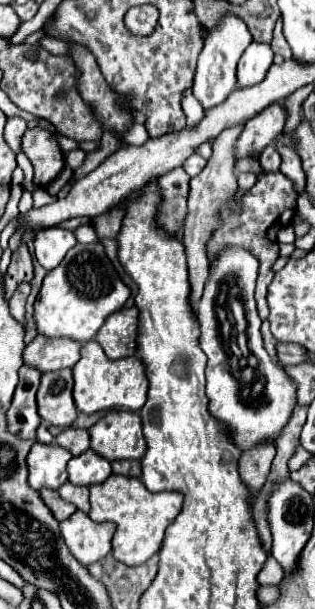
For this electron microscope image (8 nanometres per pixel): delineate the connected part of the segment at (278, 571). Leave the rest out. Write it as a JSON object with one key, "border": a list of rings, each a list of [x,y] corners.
{"border":[[[271,556],[271,558],[267,558],[267,564],[263,566],[263,570],[257,574],[257,582],[259,584],[271,584],[271,586],[275,586],[275,584],[279,584],[279,580],[283,580],[283,576],[285,576],[285,570]]]}

